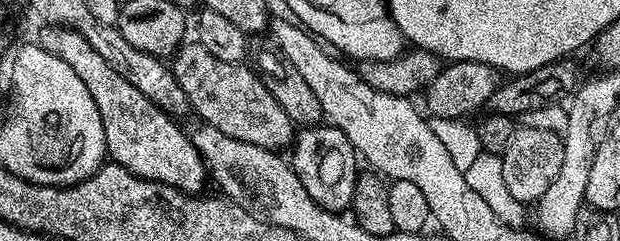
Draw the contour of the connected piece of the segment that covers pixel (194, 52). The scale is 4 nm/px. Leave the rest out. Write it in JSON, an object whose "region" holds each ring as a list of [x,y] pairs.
{"region":[[[182,44],[177,50],[171,68],[179,87],[183,87],[192,112],[197,112],[204,124],[223,131],[223,135],[231,139],[255,143],[255,147],[281,151],[284,145],[285,148],[292,146],[295,124],[264,86],[260,76],[252,68],[248,69],[248,64],[223,63],[223,59],[215,59],[207,47],[189,44]]]}

